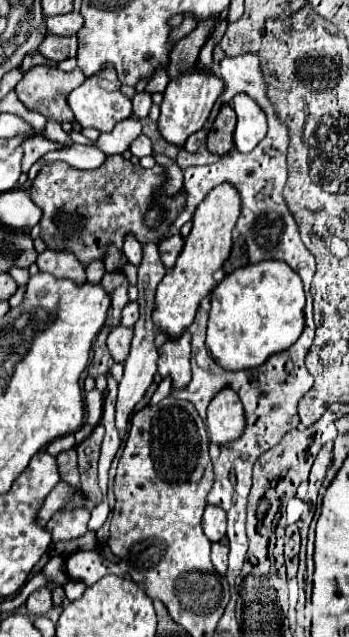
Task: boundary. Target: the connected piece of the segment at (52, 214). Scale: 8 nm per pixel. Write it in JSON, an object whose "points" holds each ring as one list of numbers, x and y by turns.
{"points":[[109,155,95,171,77,171,63,161,45,163,31,183,31,199,43,211,41,239,49,249,71,251,83,265,93,259,103,259,107,243,121,247,129,233,135,233,141,243,145,243,145,237,157,237,159,241,167,235,173,219,181,211,179,205,185,203,185,197,181,191,181,197,177,197,177,201,173,201,173,209,169,209,169,217,165,217,165,225,161,225,157,233,147,233,149,229,145,229,141,213,145,213,145,205,149,205,149,197,153,195,153,189,157,189,157,181,161,181,159,165,153,169,141,169,121,155]]}

